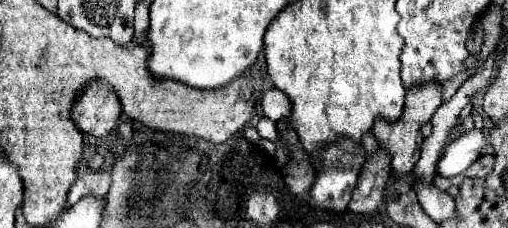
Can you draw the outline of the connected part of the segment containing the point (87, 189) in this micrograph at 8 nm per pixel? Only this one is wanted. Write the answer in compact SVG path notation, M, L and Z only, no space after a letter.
M77 169L77 179L69 189L67 195L67 203L73 205L75 201L79 201L85 195L93 195L93 197L105 197L111 185L111 175L97 175L97 173L85 173L81 169Z

